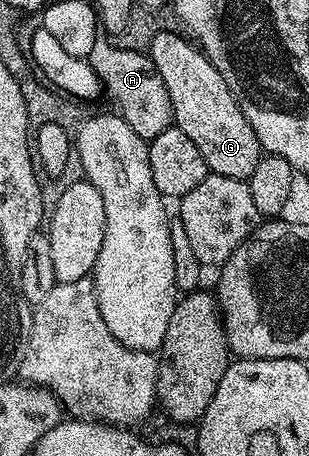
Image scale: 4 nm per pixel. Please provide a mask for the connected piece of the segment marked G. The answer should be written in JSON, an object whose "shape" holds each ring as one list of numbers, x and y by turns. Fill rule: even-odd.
{"shape":[[160,31,153,38,149,56,157,67,161,79,165,79,165,88,169,91,169,99,175,112,174,128,185,131,185,135,189,135,189,139,197,143,197,151,201,151,210,172,246,181,253,175,253,167,257,167,261,156,259,140,257,135,253,135,253,127,249,127,249,119,245,119,241,107,235,101,233,91,229,91,229,83,221,79,221,71,213,67,213,63,203,54,198,44,192,43,186,36,178,37,175,33,167,32]]}

